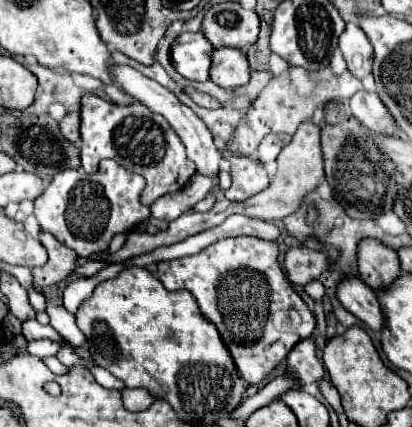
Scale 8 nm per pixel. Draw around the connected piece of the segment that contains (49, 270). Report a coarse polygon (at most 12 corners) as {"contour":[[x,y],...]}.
{"contour":[[49,232],[41,244],[49,260],[33,268],[33,286],[45,290],[67,280],[79,258]]}

